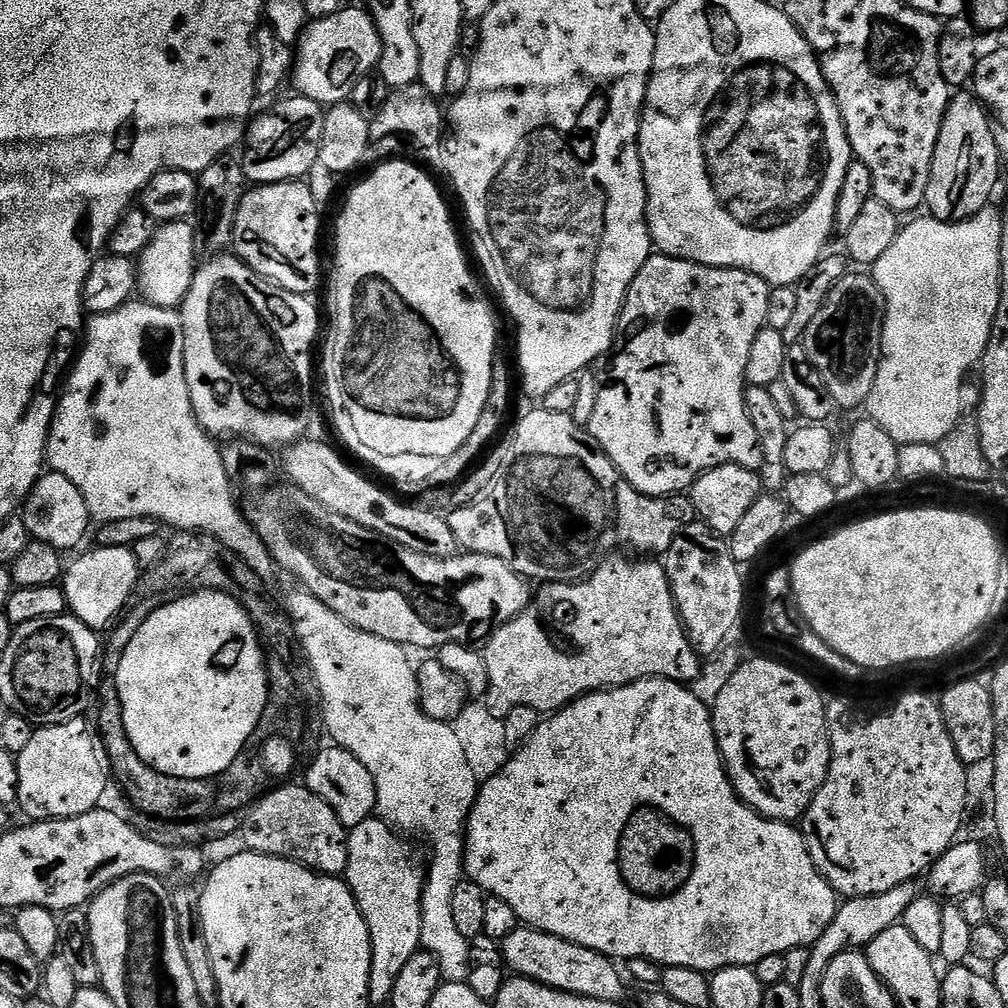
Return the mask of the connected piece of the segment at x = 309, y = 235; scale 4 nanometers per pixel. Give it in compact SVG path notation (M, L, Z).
M299 180L262 184L245 191L234 222L232 248L235 255L279 288L299 296L312 294L320 284L320 212L321 205L314 202L314 194L310 194L307 183Z

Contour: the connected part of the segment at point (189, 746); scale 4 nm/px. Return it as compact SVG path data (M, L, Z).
M196 590L191 594L180 594L167 602L161 603L146 618L138 629L138 634L130 641L130 646L122 654L116 674L118 698L121 699L122 718L125 719L126 734L138 756L142 758L153 772L161 772L167 776L177 776L180 780L208 780L212 776L221 776L238 758L242 746L254 734L260 725L260 717L268 704L268 665L265 649L262 647L262 636L247 609L239 600L234 599L228 592L211 590Z

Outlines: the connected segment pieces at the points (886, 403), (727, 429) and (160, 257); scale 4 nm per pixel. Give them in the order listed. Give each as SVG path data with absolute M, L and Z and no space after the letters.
M989 206L981 210L977 216L972 216L968 220L963 220L957 224L942 222L931 218L916 220L913 224L905 223L901 227L898 238L894 238L890 250L878 258L876 264L871 265L870 275L876 281L878 290L882 290L884 295L884 346L878 366L878 374L874 386L868 395L866 405L867 415L876 420L894 438L897 444L913 444L914 442L926 442L927 444L939 445L950 430L961 423L960 416L960 387L964 384L964 375L972 367L981 363L983 354L988 348L988 343L992 337L992 327L998 314L1000 305L1000 243L1002 242L1002 230L1006 226L1006 220L1000 217L1000 212L995 206Z
M663 254L649 256L642 270L638 270L638 278L634 278L624 299L624 309L621 310L620 321L616 324L616 339L612 341L612 350L596 372L596 381L600 383L598 402L594 405L594 418L590 418L587 429L598 447L608 455L617 473L623 479L625 476L627 483L643 496L675 496L687 493L703 472L718 466L737 464L756 470L763 465L764 451L760 449L760 439L754 430L754 422L750 422L750 414L746 410L744 390L748 379L746 366L750 362L750 350L754 350L754 338L758 338L758 334L766 327L769 291L770 285L758 278L758 274L750 274L737 268L711 268L708 264L695 264L692 260L678 260L674 256Z
M187 219L161 223L154 238L150 238L150 246L146 246L146 250L142 250L142 254L136 260L136 286L139 299L143 303L174 309L179 309L184 303L198 267L198 232L188 223Z

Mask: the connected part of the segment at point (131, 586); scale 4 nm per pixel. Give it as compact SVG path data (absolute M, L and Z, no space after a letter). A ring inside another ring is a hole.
M96 546L93 549L93 552L88 552L85 556L78 557L73 564L71 561L67 565L62 577L62 587L68 603L67 611L78 617L87 628L101 630L104 627L107 629L129 607L128 599L131 598L132 591L137 591L142 569L131 548Z

